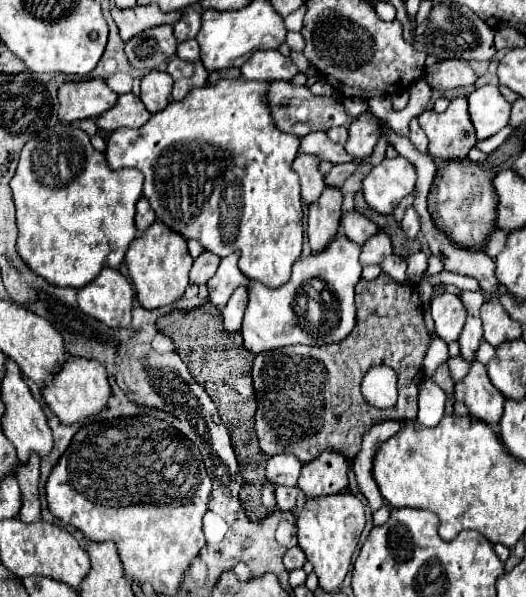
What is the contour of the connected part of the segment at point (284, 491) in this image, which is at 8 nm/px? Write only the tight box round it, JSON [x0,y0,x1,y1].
[275,486,299,510]

